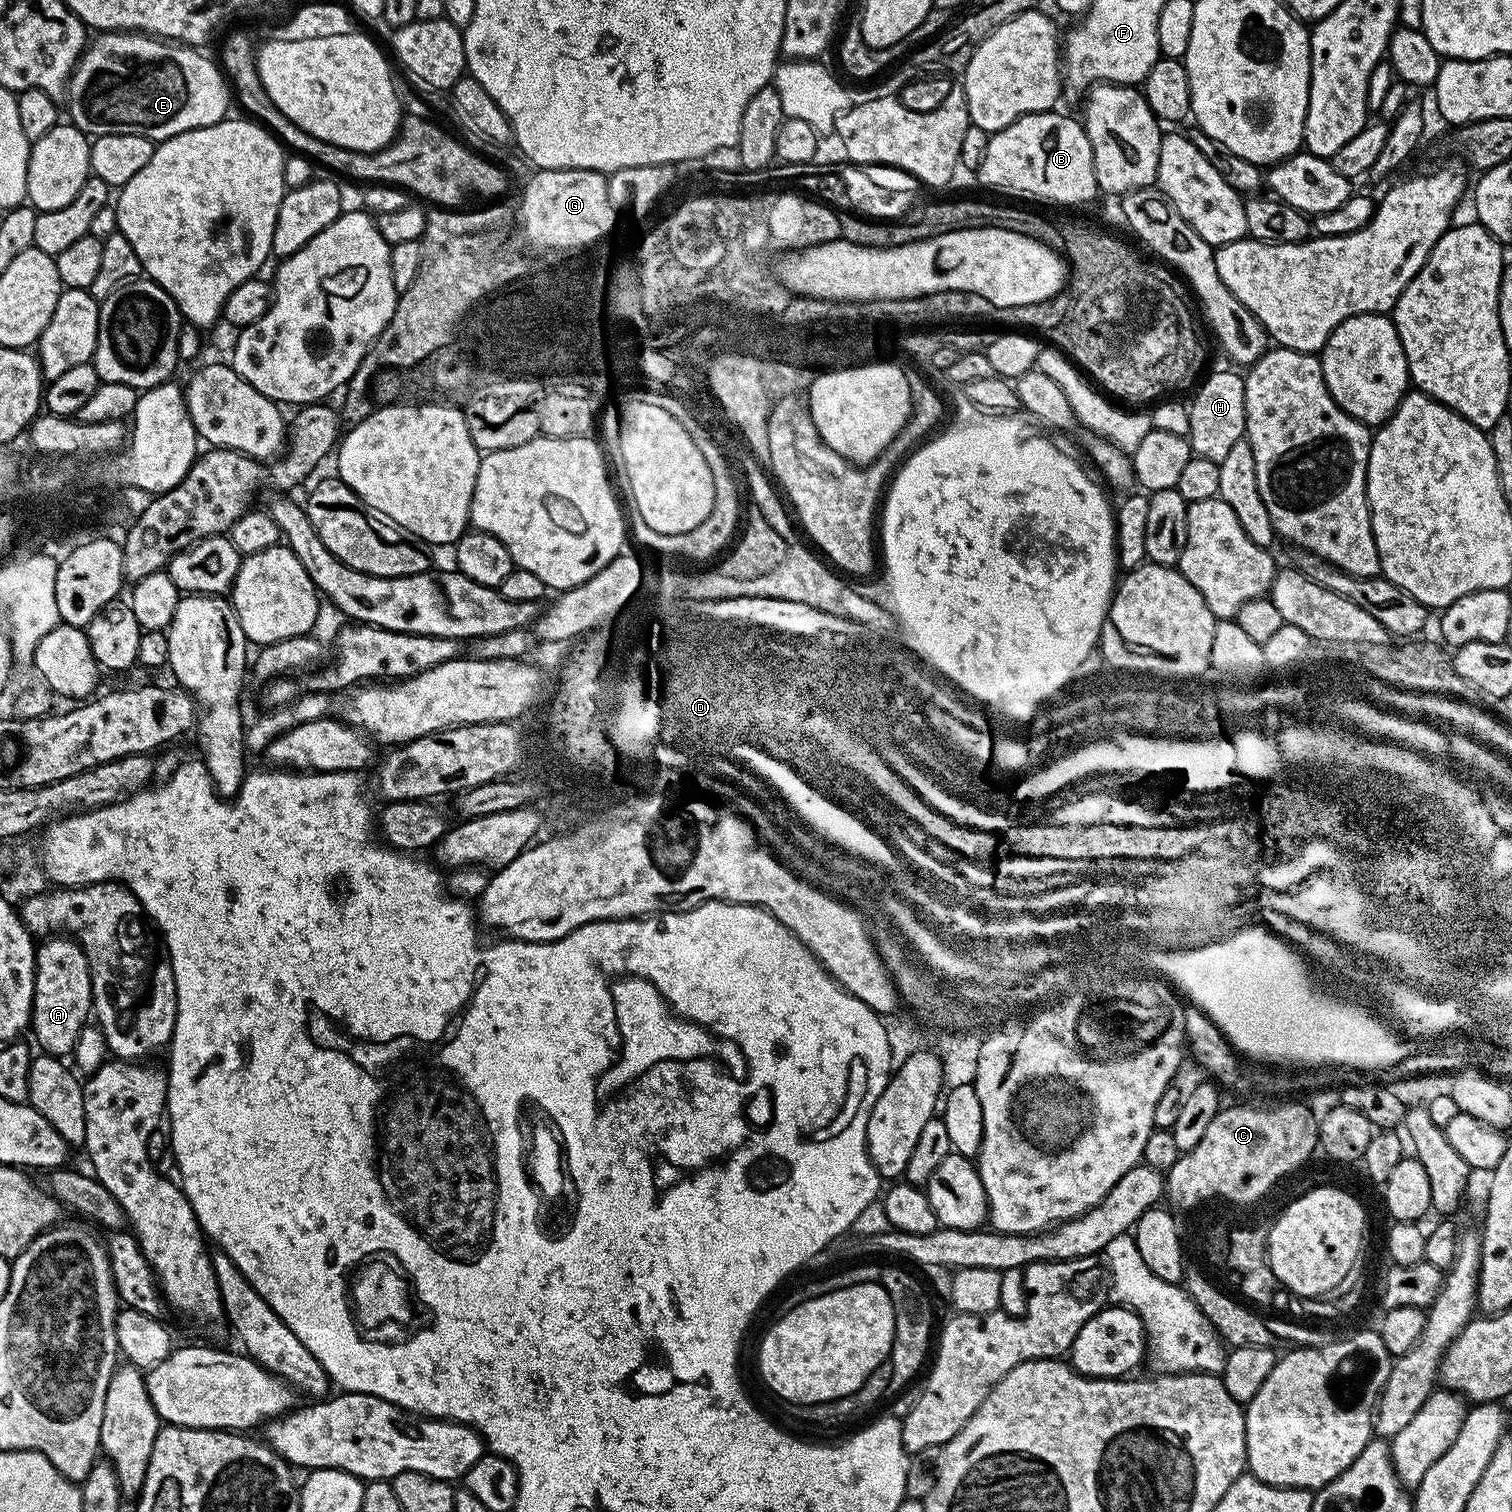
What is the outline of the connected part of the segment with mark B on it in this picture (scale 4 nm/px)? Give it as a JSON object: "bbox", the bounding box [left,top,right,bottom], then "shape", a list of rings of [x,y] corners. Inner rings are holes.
{"bbox":[978,110,1098,204],"shape":[[[1060,110],[1031,112],[1000,132],[991,133],[986,146],[986,158],[982,158],[978,175],[988,188],[997,188],[1000,192],[1017,192],[1020,196],[1029,196],[1032,200],[1049,200],[1052,204],[1084,204],[1098,196],[1090,138],[1079,119],[1071,120],[1063,116]]]}

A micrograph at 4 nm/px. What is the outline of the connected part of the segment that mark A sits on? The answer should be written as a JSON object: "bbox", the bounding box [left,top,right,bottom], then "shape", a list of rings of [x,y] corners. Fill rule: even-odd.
{"bbox":[31,938,92,1058],"shape":[[[48,938],[36,950],[36,977],[32,999],[31,1035],[36,1035],[41,1053],[64,1058],[75,1049],[80,1031],[92,1012],[92,979],[88,959],[71,938]]]}

